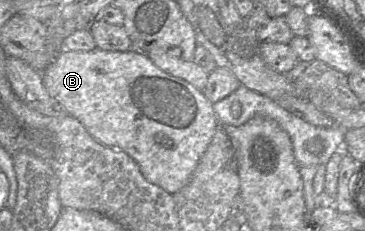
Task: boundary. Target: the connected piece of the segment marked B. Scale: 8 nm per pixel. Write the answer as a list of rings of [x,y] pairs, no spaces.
[[[95,48],[88,52],[61,51],[41,74],[49,95],[77,119],[96,141],[128,154],[148,182],[172,195],[188,183],[220,125],[213,104],[201,90],[164,72],[147,54],[135,50],[121,52]]]

